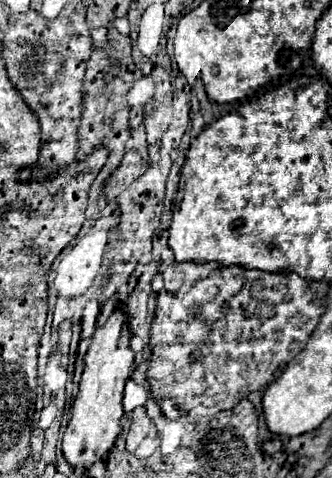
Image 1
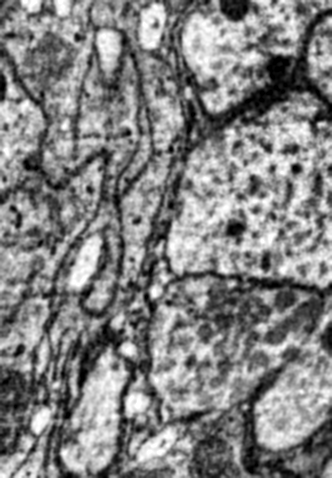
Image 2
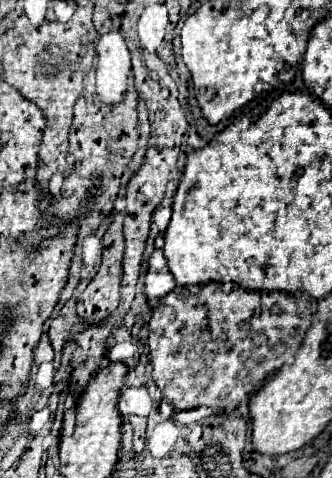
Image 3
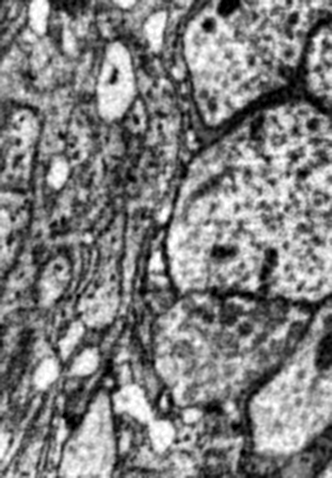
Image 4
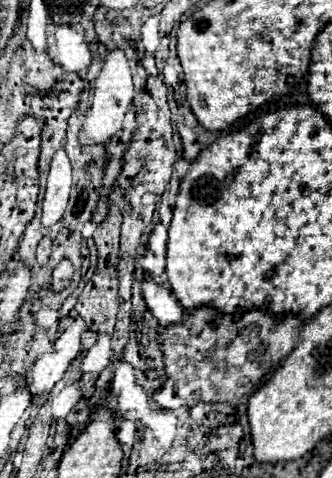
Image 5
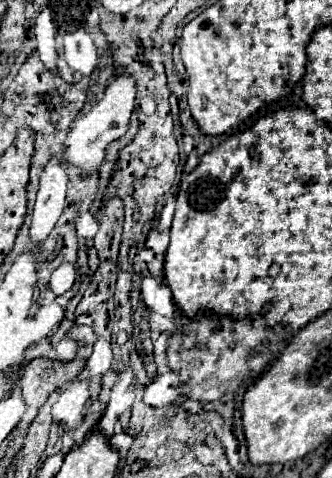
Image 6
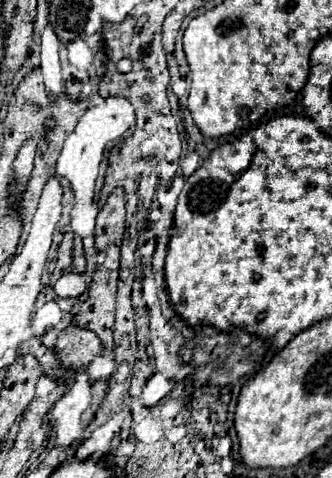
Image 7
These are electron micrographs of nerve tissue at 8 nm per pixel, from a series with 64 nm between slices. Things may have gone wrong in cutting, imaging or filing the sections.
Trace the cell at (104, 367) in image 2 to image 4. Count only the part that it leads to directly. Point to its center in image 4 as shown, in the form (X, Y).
(89, 457)

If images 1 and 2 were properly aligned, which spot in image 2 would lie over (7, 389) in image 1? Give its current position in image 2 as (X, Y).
(1, 394)

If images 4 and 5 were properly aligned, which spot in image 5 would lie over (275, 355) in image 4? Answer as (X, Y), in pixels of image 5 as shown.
(277, 357)

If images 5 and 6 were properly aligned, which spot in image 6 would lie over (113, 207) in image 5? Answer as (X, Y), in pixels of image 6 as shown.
(116, 206)

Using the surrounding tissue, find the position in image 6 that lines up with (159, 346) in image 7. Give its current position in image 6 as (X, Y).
(158, 345)

